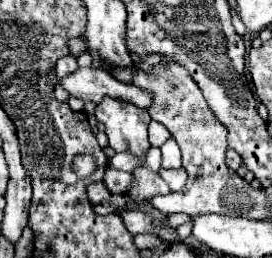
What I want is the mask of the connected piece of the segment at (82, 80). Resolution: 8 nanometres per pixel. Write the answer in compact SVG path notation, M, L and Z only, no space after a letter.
M79 68L73 74L67 74L65 78L59 80L59 84L67 90L69 96L81 98L81 100L91 100L95 104L101 102L101 98L105 94L113 96L113 98L121 98L133 104L139 104L141 108L147 108L151 104L151 96L147 92L141 92L141 88L137 90L133 84L121 84L119 80L113 80L113 76L109 76L109 72L101 70L101 68Z

